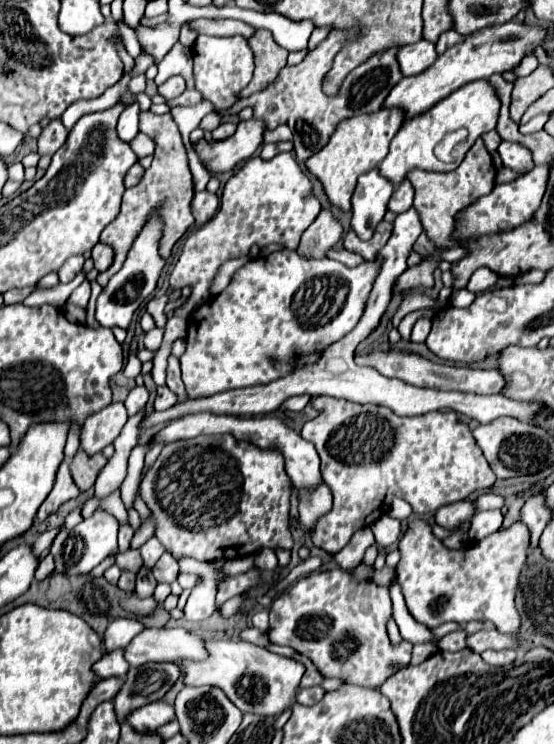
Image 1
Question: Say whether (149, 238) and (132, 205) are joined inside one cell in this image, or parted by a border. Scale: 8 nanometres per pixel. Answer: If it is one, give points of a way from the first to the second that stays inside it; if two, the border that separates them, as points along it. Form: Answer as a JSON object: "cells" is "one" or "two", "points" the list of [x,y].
{"cells":"two","points":[[112,278],[123,267],[135,238],[141,233],[147,222],[150,221],[152,215],[159,215],[162,218],[159,254],[165,261]]}

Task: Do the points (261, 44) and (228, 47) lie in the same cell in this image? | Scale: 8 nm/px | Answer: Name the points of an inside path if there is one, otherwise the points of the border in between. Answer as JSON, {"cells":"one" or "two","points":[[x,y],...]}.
{"cells":"two","points":[[239,99],[238,93],[244,90],[247,84],[251,82],[252,71],[254,70],[254,56],[248,39]]}

